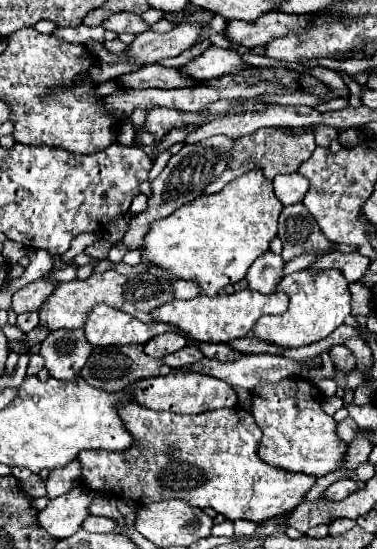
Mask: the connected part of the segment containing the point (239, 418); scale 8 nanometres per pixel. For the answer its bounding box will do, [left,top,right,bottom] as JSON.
[78,404,316,522]

